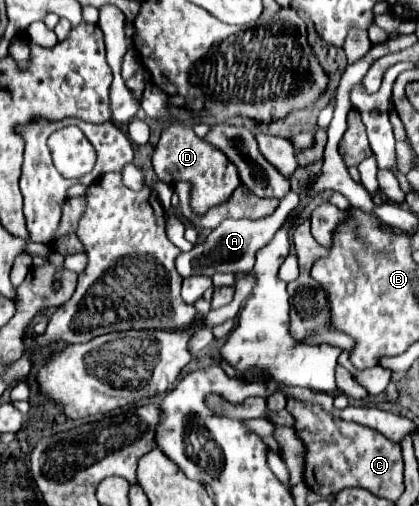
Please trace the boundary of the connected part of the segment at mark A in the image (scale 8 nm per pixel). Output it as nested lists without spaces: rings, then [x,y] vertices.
[[[290,191],[280,200],[279,206],[270,217],[258,219],[258,221],[252,221],[252,219],[226,219],[226,221],[222,221],[212,231],[212,235],[206,237],[206,241],[202,245],[196,245],[190,253],[180,253],[180,257],[176,261],[178,273],[182,273],[182,277],[190,277],[190,275],[212,277],[214,273],[244,275],[244,273],[252,271],[254,261],[256,261],[256,253],[272,241],[275,233],[298,202],[298,193]]]

